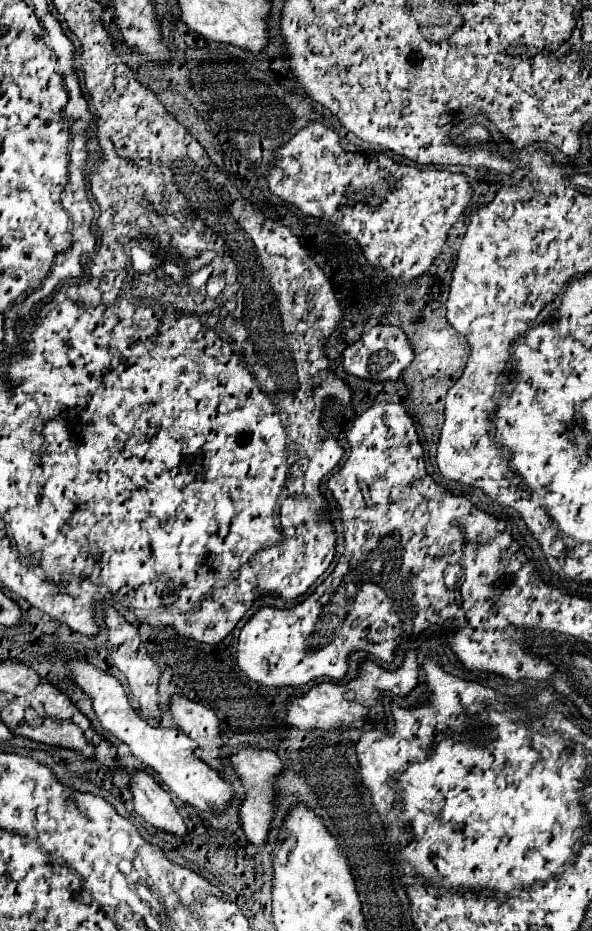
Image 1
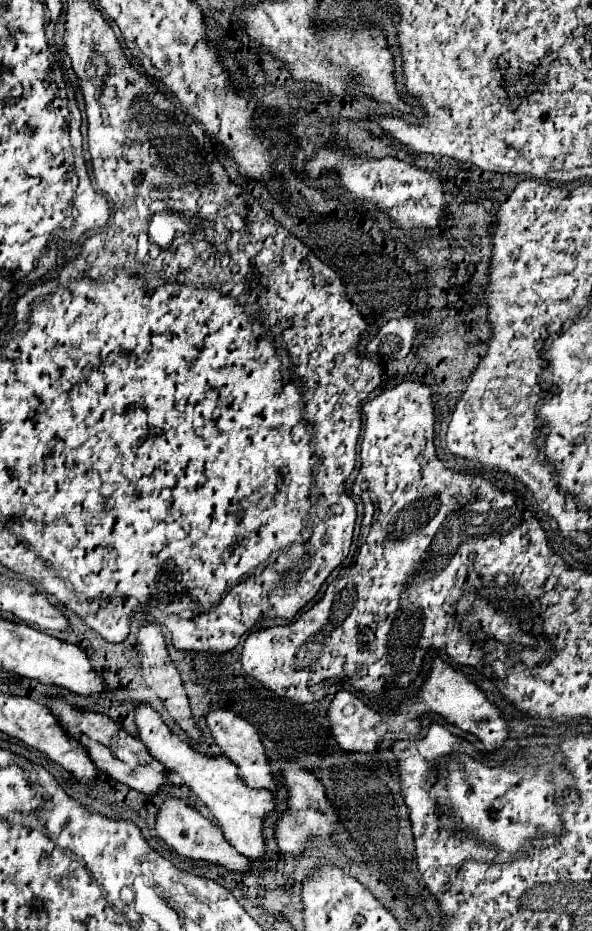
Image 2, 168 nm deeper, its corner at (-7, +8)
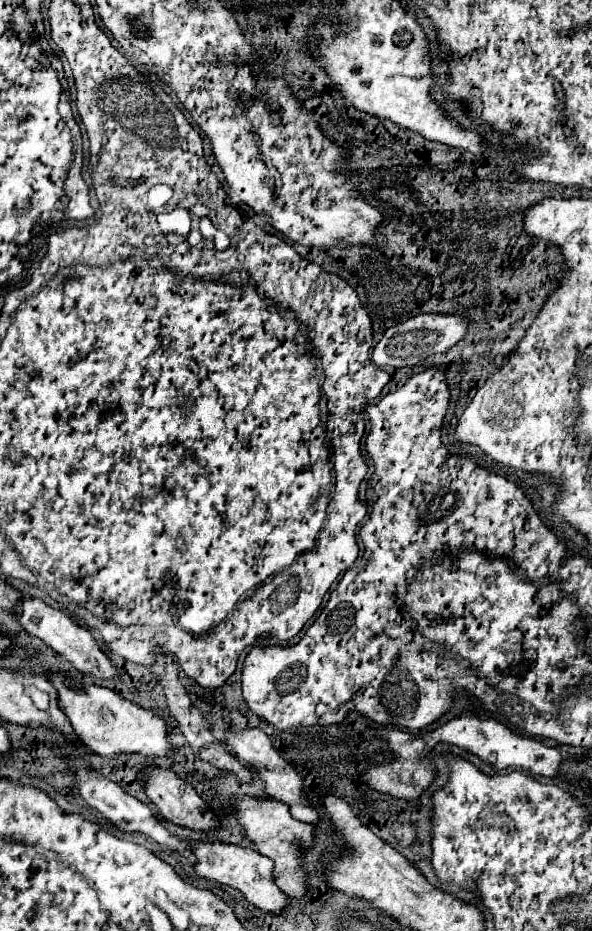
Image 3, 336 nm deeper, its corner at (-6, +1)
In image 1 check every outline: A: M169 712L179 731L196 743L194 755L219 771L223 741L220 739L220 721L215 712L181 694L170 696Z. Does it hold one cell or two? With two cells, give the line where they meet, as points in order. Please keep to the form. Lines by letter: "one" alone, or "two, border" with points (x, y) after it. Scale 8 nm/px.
A: one

